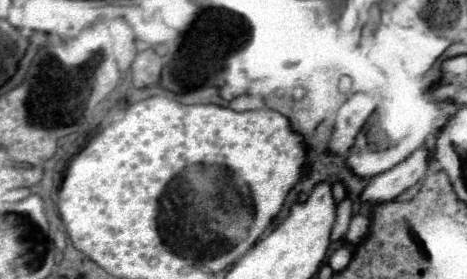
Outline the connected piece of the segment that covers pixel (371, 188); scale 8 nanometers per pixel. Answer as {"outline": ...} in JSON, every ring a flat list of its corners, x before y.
{"outline":[[420,147,416,149,408,159,398,163,396,167,374,175,370,181,366,181,366,189,362,193,362,201,372,201,372,203,386,203,398,197,402,191,410,189,416,185,430,163,430,149]]}

